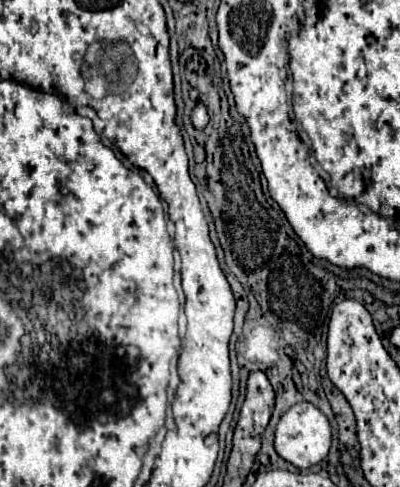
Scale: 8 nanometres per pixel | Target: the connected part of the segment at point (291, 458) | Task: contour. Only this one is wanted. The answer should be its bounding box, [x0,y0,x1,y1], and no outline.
[274,401,332,469]

